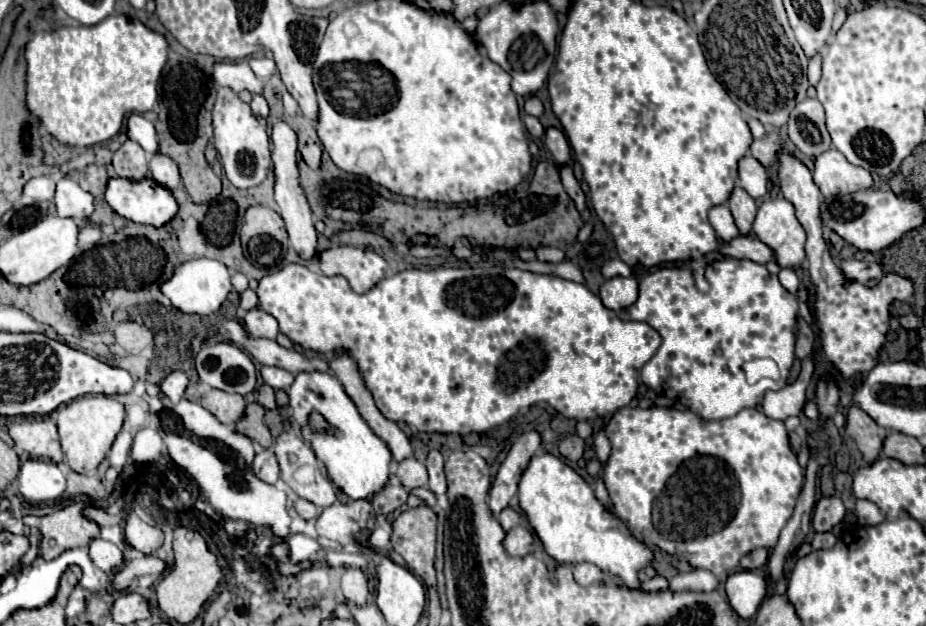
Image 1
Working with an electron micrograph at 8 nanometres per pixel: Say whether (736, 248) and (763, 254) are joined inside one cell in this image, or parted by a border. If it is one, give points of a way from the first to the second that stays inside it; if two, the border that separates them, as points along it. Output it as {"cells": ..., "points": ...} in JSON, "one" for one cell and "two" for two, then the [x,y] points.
{"cells":"one","points":[[750,253]]}

